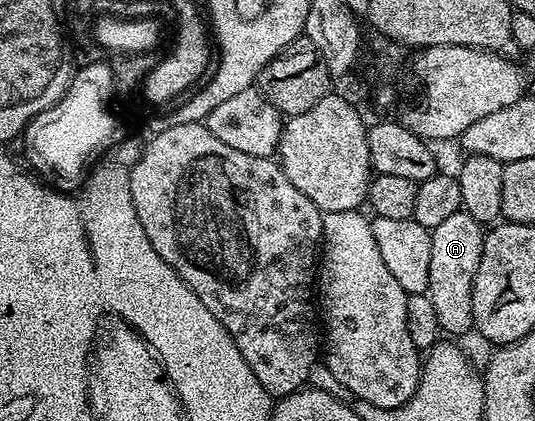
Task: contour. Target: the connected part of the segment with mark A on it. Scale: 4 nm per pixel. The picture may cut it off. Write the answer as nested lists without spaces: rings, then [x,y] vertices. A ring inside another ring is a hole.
[[[465,210],[453,214],[450,218],[445,218],[441,226],[430,229],[431,249],[429,250],[429,286],[425,295],[433,302],[433,310],[437,314],[437,322],[440,329],[448,337],[460,338],[468,331],[474,329],[475,319],[473,318],[473,282],[477,274],[477,266],[481,262],[483,253],[483,237],[485,235],[484,225],[477,222]]]

